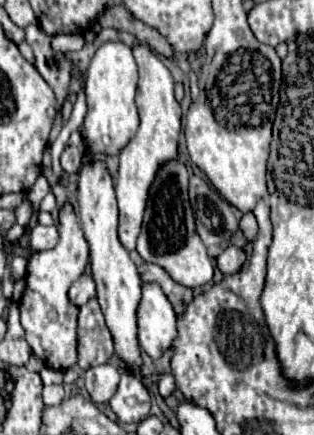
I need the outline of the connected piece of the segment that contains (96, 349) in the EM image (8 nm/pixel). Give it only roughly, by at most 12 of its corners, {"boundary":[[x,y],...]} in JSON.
{"boundary":[[97,302],[79,308],[77,366],[89,370],[113,354]]}

